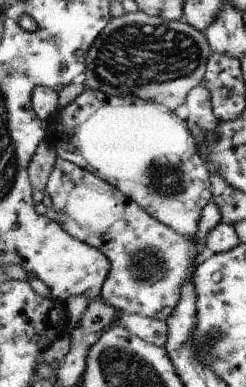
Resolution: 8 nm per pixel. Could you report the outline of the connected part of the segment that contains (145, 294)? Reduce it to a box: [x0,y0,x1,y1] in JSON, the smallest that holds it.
[47,158,222,321]

